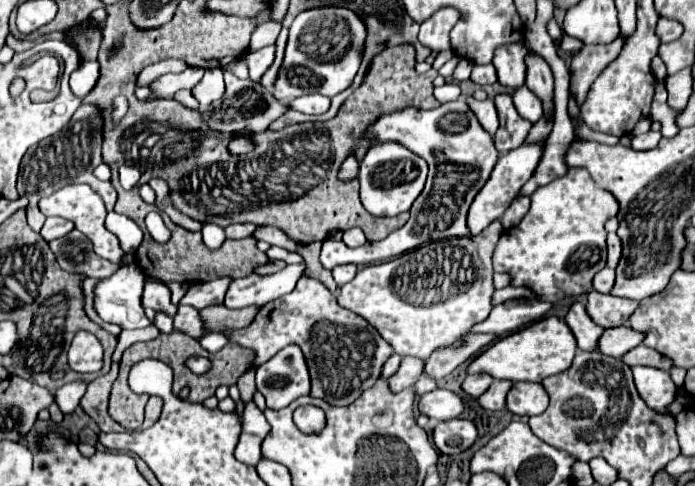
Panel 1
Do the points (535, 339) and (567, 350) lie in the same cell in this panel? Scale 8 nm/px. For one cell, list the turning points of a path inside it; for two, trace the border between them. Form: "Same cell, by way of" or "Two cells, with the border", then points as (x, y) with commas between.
Same cell, by way of (551, 337)

